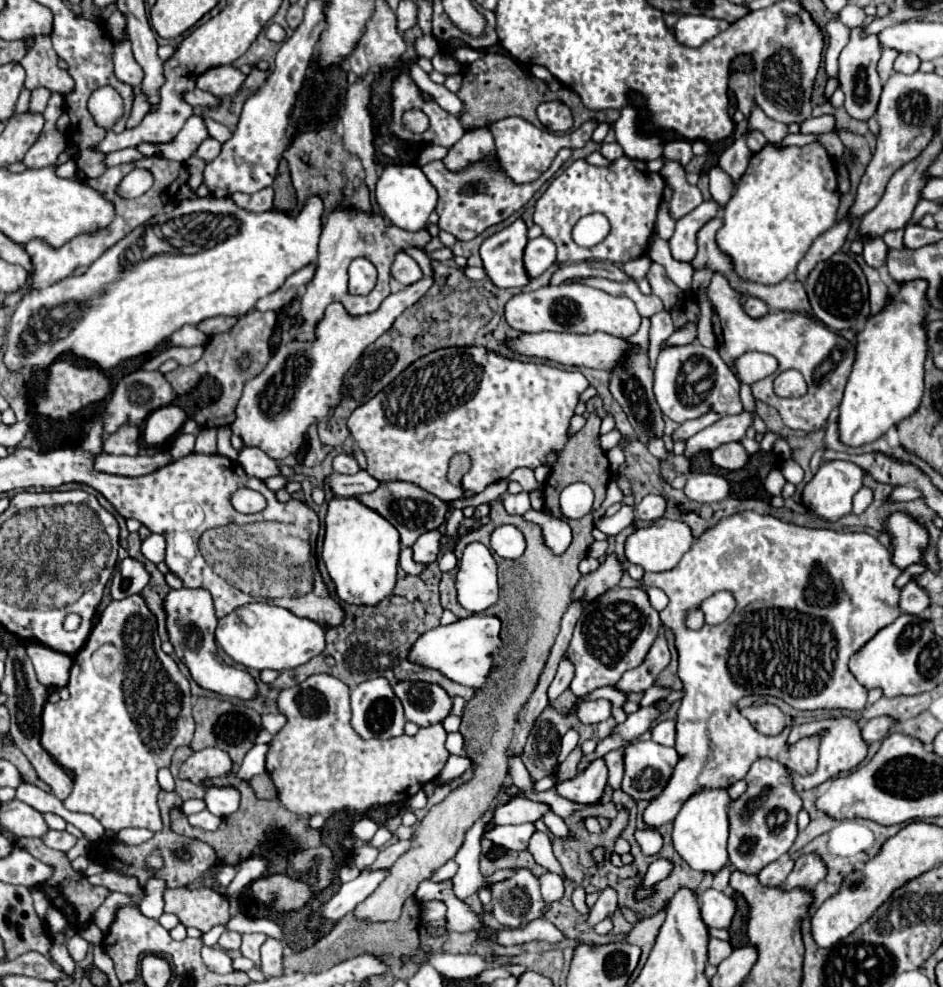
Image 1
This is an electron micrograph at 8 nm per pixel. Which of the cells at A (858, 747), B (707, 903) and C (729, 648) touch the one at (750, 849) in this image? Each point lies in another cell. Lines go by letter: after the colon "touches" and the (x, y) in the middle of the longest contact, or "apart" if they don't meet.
A: touches (791, 780)
B: apart
C: touches (766, 758)

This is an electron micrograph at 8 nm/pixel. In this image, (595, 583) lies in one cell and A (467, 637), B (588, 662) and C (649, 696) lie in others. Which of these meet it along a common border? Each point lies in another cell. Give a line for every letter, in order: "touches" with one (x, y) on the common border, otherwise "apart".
A: apart
B: touches (601, 594)
C: apart

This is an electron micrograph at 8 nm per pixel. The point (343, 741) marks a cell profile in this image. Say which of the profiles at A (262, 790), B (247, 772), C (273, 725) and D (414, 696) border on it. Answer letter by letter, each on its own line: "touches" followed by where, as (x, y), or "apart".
A: touches (272, 783)
B: touches (264, 758)
C: touches (283, 724)
D: touches (430, 724)

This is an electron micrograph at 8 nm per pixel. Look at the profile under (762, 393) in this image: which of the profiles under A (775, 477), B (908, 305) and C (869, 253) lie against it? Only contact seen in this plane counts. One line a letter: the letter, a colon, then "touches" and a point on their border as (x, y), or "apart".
A: apart
B: touches (848, 377)
C: apart

